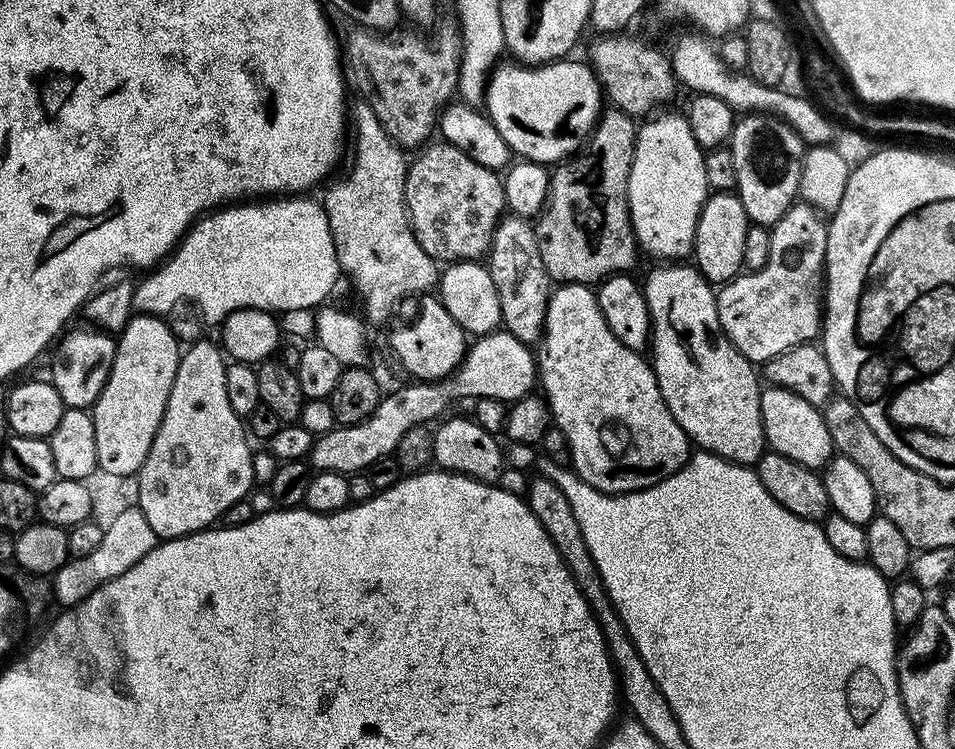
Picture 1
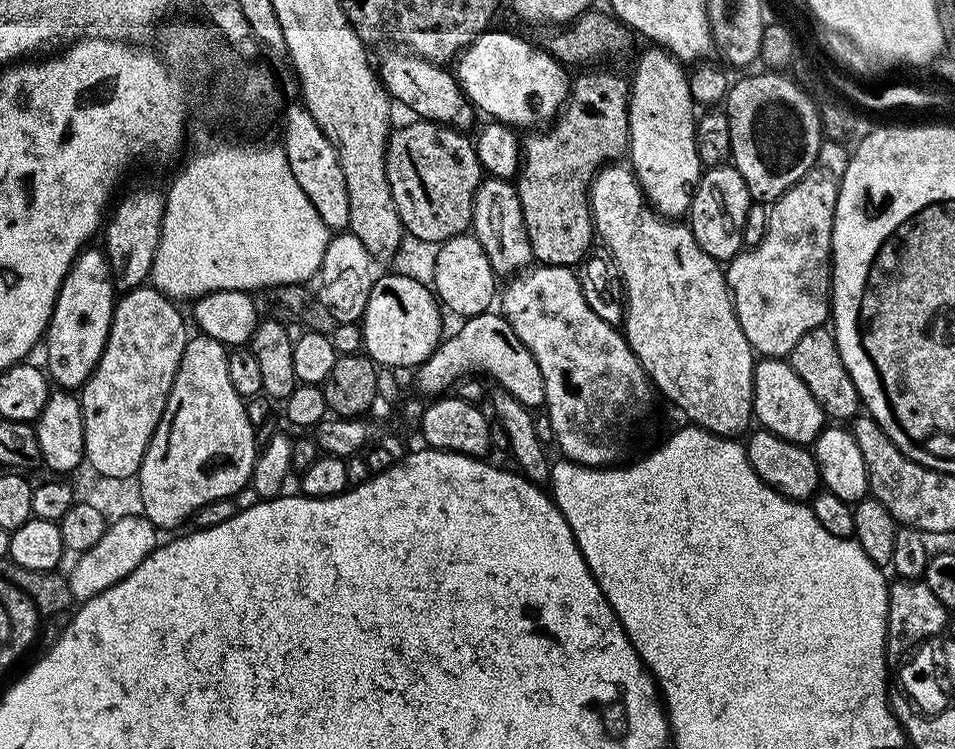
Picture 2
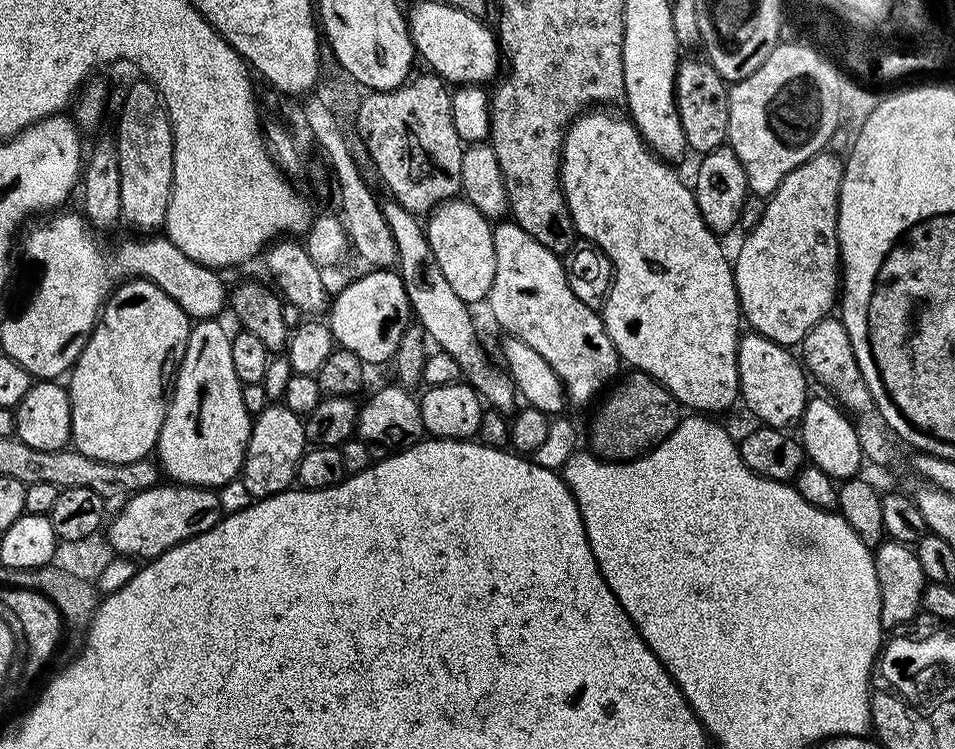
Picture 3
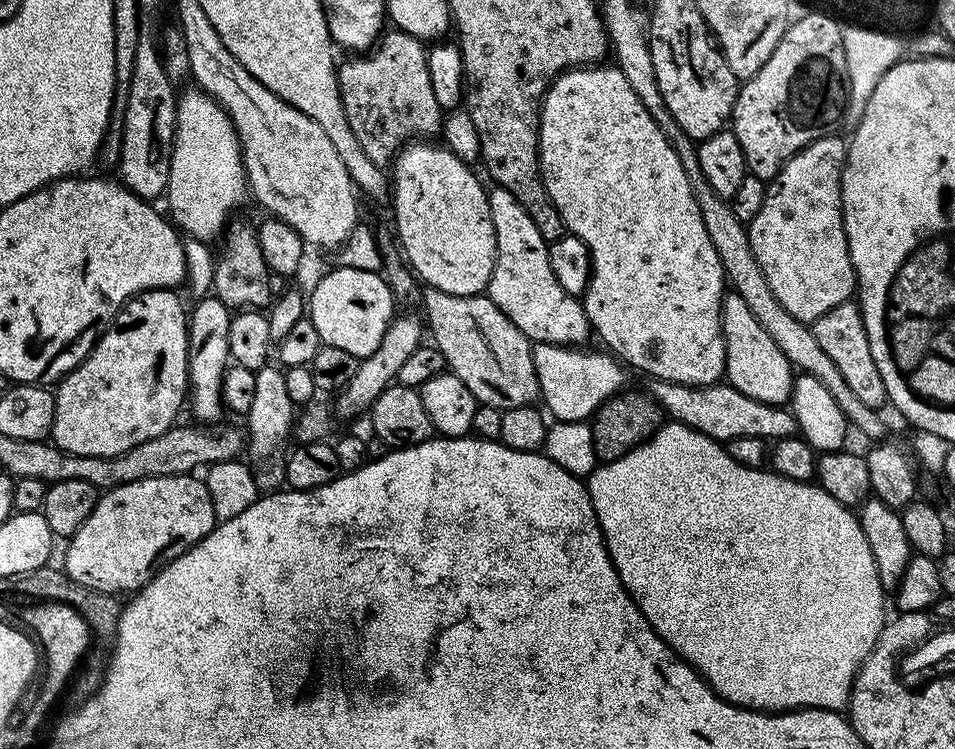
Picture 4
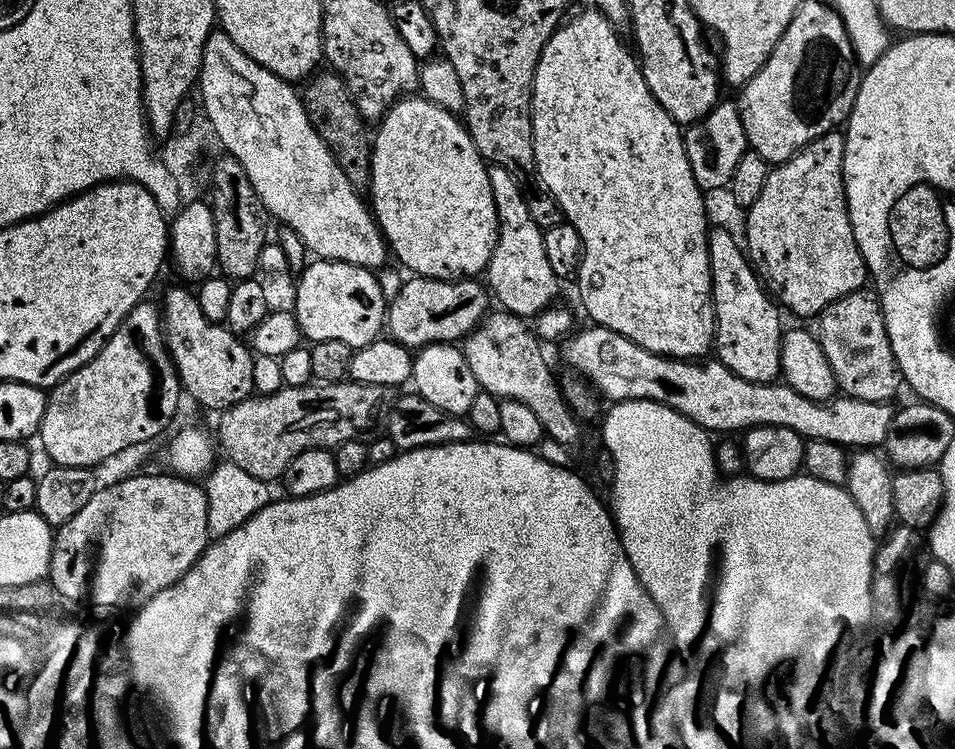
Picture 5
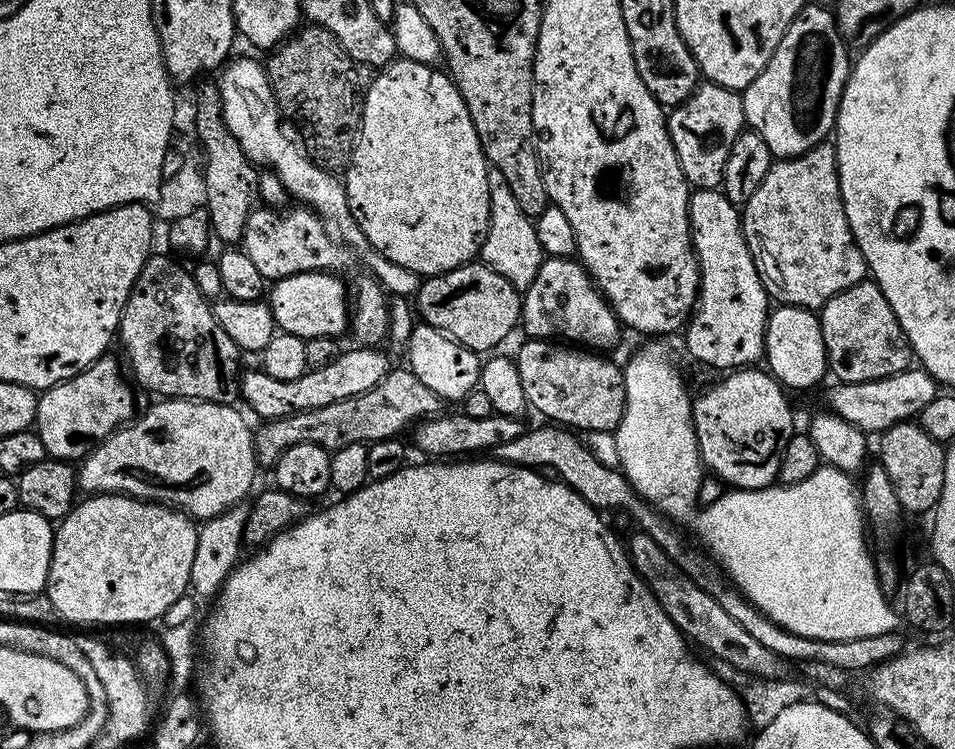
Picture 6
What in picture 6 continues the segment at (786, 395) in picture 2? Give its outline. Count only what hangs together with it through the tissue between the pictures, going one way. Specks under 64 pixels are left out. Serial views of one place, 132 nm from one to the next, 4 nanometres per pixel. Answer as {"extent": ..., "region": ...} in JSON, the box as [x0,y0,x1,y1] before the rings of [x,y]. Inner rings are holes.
{"extent":[683,188,770,370],"region":[[[697,188],[688,197],[688,217],[692,231],[692,248],[700,267],[700,295],[696,307],[683,329],[684,344],[688,352],[700,364],[709,364],[720,370],[735,370],[756,366],[765,359],[764,339],[770,311],[770,297],[764,289],[762,278],[754,266],[754,258],[744,237],[742,212],[726,198],[723,191],[714,188]]]}

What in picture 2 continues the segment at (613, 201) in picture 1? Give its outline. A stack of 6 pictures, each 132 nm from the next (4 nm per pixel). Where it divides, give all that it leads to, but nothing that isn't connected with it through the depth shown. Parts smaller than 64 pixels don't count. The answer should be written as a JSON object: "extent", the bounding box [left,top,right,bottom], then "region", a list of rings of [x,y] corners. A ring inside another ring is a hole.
{"extent":[514,70,630,268],"region":[[[584,70],[580,77],[573,79],[570,84],[570,95],[563,108],[560,109],[554,122],[549,123],[543,130],[533,131],[525,135],[522,140],[522,159],[520,162],[519,175],[516,176],[514,183],[516,185],[516,195],[520,197],[522,206],[522,218],[526,226],[526,234],[530,238],[533,257],[540,264],[553,264],[559,268],[576,266],[581,263],[593,251],[592,240],[594,241],[594,225],[592,222],[592,210],[588,203],[588,189],[592,187],[592,177],[600,171],[601,168],[611,165],[613,162],[621,159],[620,155],[629,151],[628,142],[628,98],[630,95],[630,84],[627,79],[615,76],[612,72],[592,72],[596,70]]]}

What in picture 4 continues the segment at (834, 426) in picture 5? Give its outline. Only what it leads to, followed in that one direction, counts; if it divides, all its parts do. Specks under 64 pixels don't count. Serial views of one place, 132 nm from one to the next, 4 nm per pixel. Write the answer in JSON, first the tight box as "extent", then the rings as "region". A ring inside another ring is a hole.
{"extent":[532,344,797,442],"region":[[[532,344],[534,373],[537,374],[543,407],[553,412],[557,421],[578,423],[587,421],[608,399],[625,387],[626,368],[607,351],[580,352],[579,347],[563,344]],[[656,380],[653,385],[650,395],[663,408],[663,415],[669,421],[690,426],[711,440],[727,442],[734,438],[758,438],[765,442],[775,442],[797,435],[796,419],[787,407],[746,398],[742,390],[734,390],[727,382],[701,388],[675,384],[669,380]]]}

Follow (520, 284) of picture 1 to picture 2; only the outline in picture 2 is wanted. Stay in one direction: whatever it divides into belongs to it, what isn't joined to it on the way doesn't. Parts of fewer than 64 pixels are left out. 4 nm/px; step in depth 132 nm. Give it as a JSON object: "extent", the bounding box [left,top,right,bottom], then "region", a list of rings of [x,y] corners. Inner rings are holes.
{"extent":[470,176,534,274],"region":[[[491,176],[481,179],[478,190],[474,194],[470,232],[476,237],[482,250],[486,250],[486,258],[490,258],[492,271],[497,274],[503,274],[503,272],[520,274],[533,263],[534,257],[522,218],[520,197],[516,195],[516,185],[512,180]]]}

